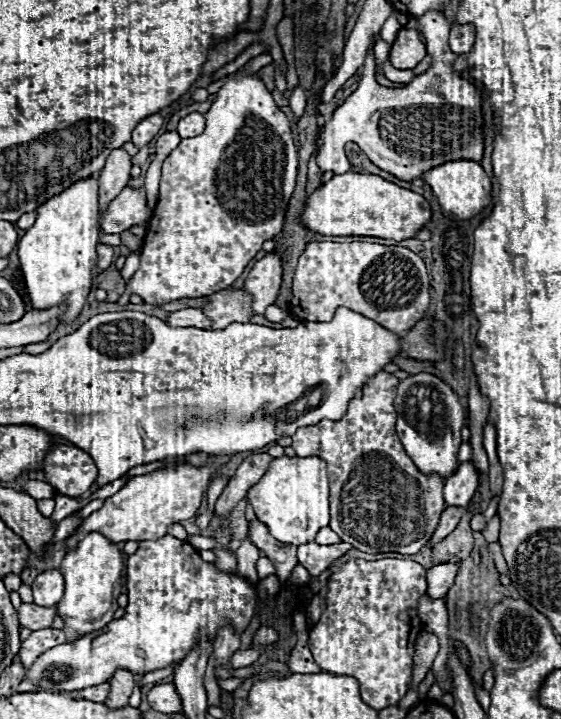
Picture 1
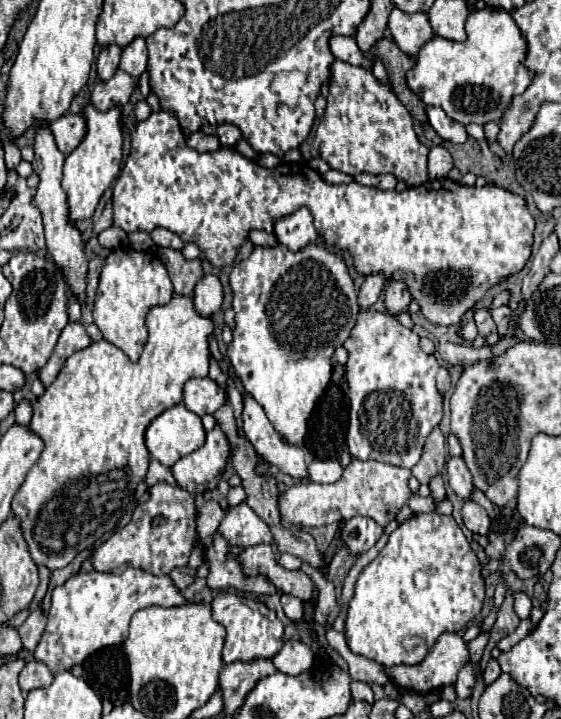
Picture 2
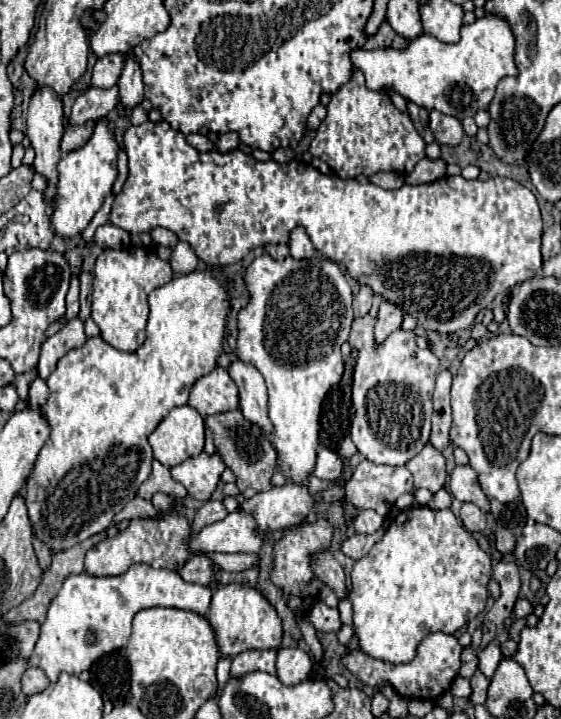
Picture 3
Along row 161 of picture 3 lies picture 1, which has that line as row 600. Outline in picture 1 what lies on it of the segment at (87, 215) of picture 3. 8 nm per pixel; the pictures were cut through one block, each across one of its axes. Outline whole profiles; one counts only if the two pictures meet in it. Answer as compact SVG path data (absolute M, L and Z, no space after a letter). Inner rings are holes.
M100 532L86 534L84 540L64 556L60 572L66 580L66 592L58 602L58 614L68 630L78 630L82 636L104 628L112 620L118 608L116 598L122 592L122 568L122 550Z

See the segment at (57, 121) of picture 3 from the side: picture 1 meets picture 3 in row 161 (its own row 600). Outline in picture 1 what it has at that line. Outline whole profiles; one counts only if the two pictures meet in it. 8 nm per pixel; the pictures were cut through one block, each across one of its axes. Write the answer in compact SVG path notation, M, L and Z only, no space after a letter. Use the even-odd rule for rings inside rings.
M50 570L34 580L34 602L40 606L54 606L64 594L64 576L60 570Z

